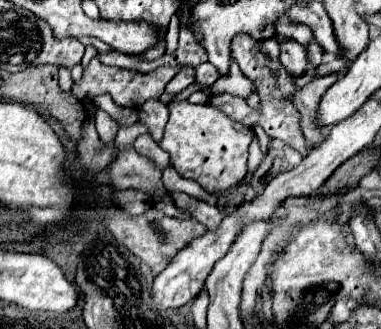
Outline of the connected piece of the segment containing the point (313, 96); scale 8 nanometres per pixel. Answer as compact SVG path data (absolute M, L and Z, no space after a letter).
M329 73L323 77L315 77L305 87L297 89L291 95L291 103L301 115L301 131L311 141L311 145L317 145L317 141L325 139L325 129L313 129L313 113L317 113L317 101L321 101L321 95L337 81L339 73Z

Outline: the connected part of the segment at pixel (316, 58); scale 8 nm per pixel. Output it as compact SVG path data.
M309 41L305 47L307 47L307 57L309 57L309 67L317 69L321 65L321 61L323 61L323 53L325 51L315 41Z

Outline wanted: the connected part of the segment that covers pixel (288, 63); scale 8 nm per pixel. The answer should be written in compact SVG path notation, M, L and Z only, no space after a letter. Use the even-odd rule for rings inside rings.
M287 39L287 41L279 43L279 49L281 49L281 63L285 65L285 69L289 73L295 73L295 75L305 73L307 61L305 61L305 47L303 45L299 45L293 39Z

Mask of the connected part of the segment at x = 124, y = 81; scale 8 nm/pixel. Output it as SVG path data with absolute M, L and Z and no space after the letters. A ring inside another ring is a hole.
M93 57L89 61L89 65L83 71L83 77L73 83L71 93L77 99L93 99L93 97L101 95L101 93L111 93L113 101L121 107L141 107L147 99L151 97L161 97L161 93L165 91L165 85L181 71L181 65L175 67L159 67L155 71L149 71L145 75L137 73L137 71L129 71L129 69L119 69L119 67L107 67L101 65L101 61L97 61L97 57Z

